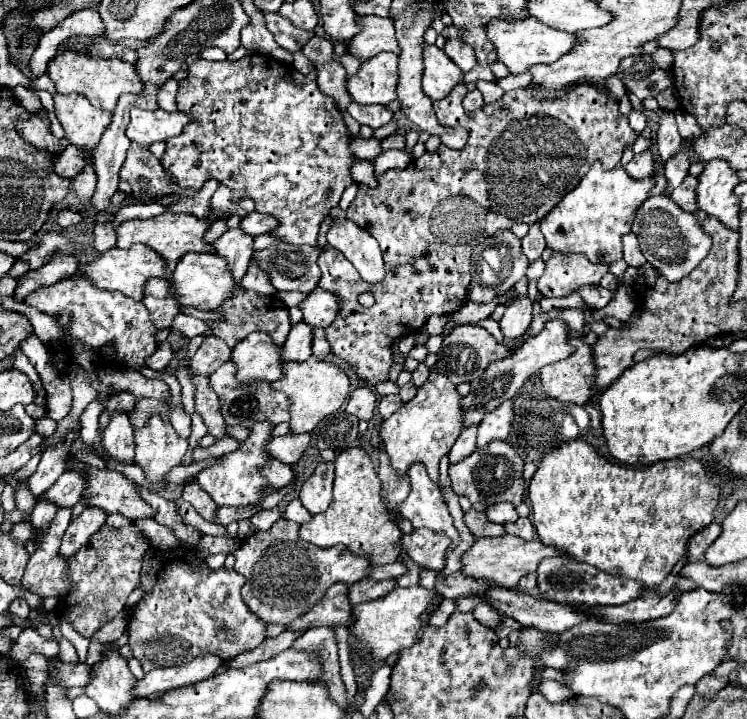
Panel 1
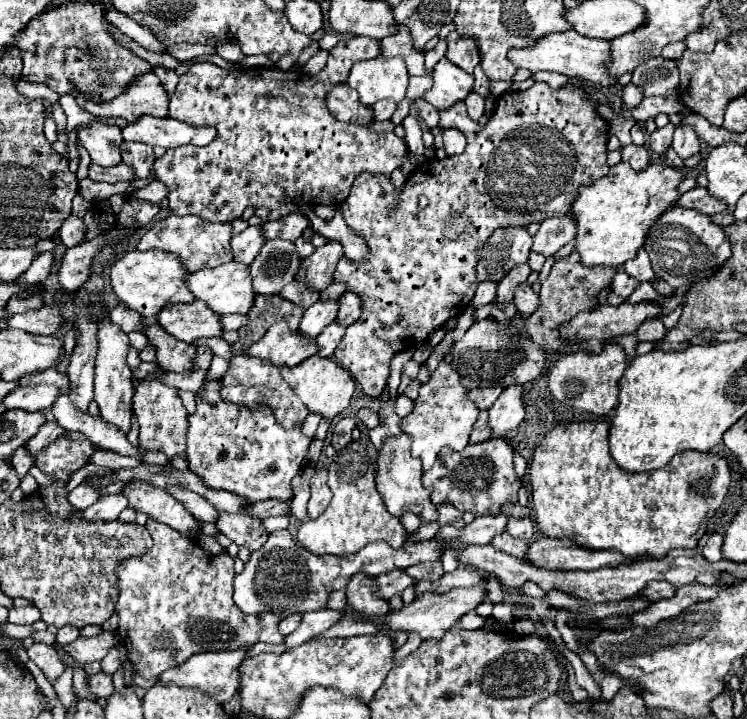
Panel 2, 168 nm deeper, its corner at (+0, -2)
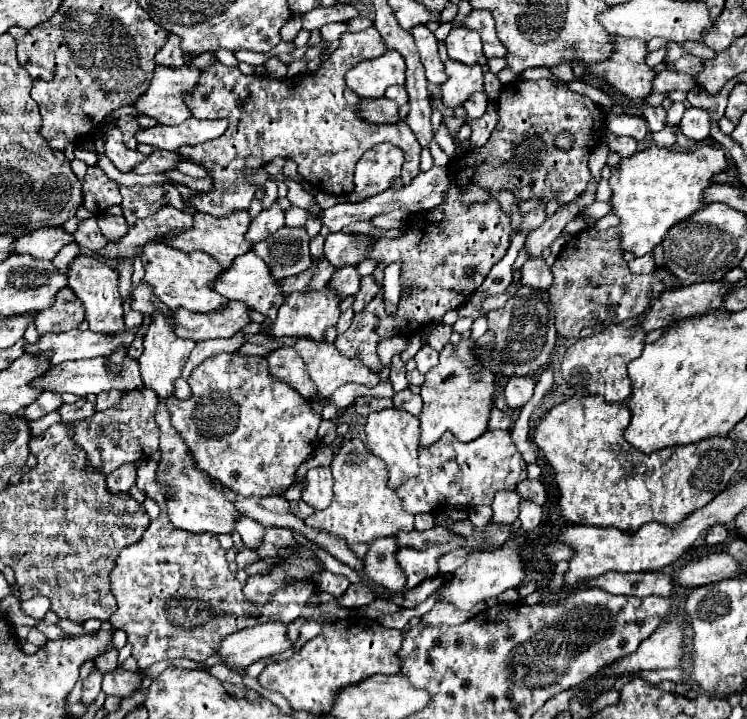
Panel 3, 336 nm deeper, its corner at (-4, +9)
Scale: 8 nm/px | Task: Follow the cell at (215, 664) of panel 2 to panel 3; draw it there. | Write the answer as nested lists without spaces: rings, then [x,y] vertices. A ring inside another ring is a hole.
[[[268,622],[226,636],[220,642],[218,656],[230,672],[236,672],[262,658],[284,652],[290,646],[292,644],[286,640],[286,626]]]

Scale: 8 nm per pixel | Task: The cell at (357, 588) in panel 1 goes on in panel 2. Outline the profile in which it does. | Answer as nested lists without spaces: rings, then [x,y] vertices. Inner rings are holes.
[[[388,571],[388,573],[380,575],[380,577],[376,577],[378,591],[380,591],[380,595],[384,599],[390,599],[394,595],[400,595],[412,583],[414,583],[414,579],[406,571]]]

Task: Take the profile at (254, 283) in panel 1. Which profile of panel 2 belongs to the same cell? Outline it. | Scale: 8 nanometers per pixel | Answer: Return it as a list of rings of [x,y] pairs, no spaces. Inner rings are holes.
[[[270,239],[262,245],[262,251],[256,255],[254,263],[250,265],[254,291],[262,293],[262,295],[276,295],[276,293],[282,291],[284,285],[294,281],[298,269],[300,269],[300,255],[298,255],[294,243],[284,241],[284,239]]]

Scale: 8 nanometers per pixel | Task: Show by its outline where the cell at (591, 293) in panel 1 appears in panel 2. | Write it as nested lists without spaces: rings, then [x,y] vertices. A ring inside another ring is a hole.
[[[618,271],[614,277],[614,293],[622,295],[622,297],[630,297],[638,285],[640,285],[640,281],[636,281],[634,277],[630,277],[624,271]]]

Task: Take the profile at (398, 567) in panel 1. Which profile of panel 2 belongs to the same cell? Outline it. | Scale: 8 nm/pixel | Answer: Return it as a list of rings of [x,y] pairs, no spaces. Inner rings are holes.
[[[440,561],[419,563],[406,568],[405,571],[417,581],[436,581],[444,575],[444,567]]]

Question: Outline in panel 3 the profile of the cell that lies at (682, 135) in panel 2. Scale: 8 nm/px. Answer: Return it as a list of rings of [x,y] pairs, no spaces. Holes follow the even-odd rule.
[[[686,108],[678,126],[686,138],[692,138],[696,142],[702,142],[710,136],[710,118],[700,108]]]

